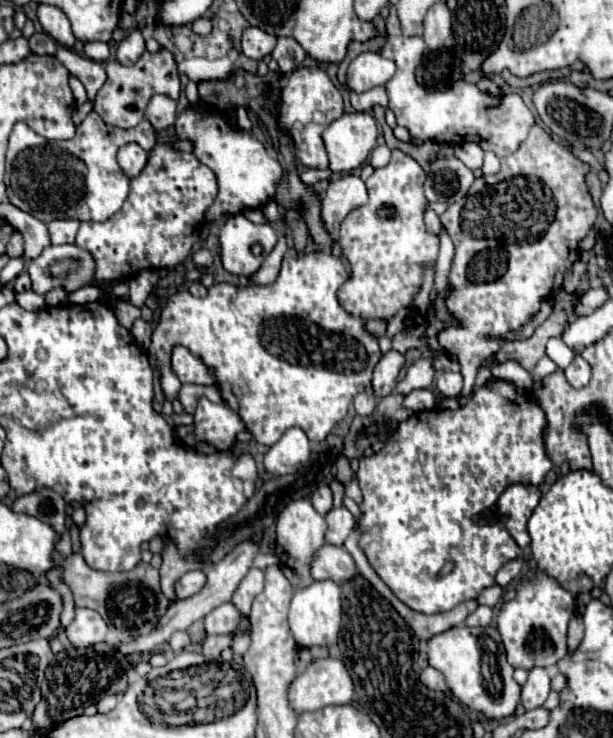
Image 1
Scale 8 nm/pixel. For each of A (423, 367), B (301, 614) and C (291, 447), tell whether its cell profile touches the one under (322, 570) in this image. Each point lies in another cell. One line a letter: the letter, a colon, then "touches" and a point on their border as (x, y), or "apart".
A: apart
B: touches (329, 580)
C: apart

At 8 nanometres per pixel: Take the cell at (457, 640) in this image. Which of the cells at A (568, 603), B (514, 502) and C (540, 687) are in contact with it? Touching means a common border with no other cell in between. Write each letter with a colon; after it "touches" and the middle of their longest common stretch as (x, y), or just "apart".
A: touches (504, 647)
B: apart
C: touches (520, 696)

